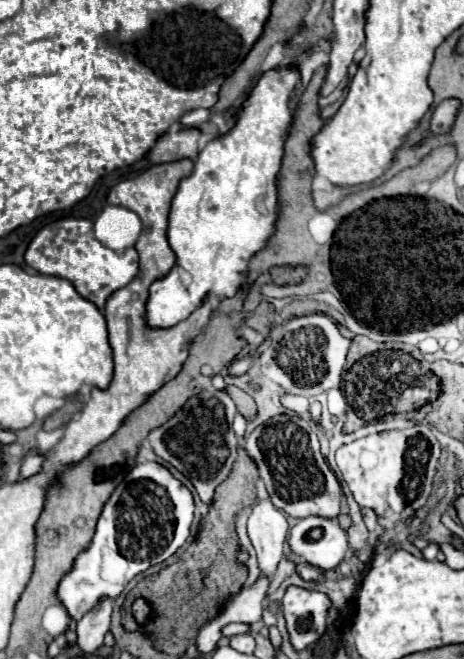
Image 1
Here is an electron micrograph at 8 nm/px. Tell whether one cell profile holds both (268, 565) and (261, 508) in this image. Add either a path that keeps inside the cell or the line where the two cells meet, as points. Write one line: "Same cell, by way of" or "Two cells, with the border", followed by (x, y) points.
Same cell, by way of (267, 537)

